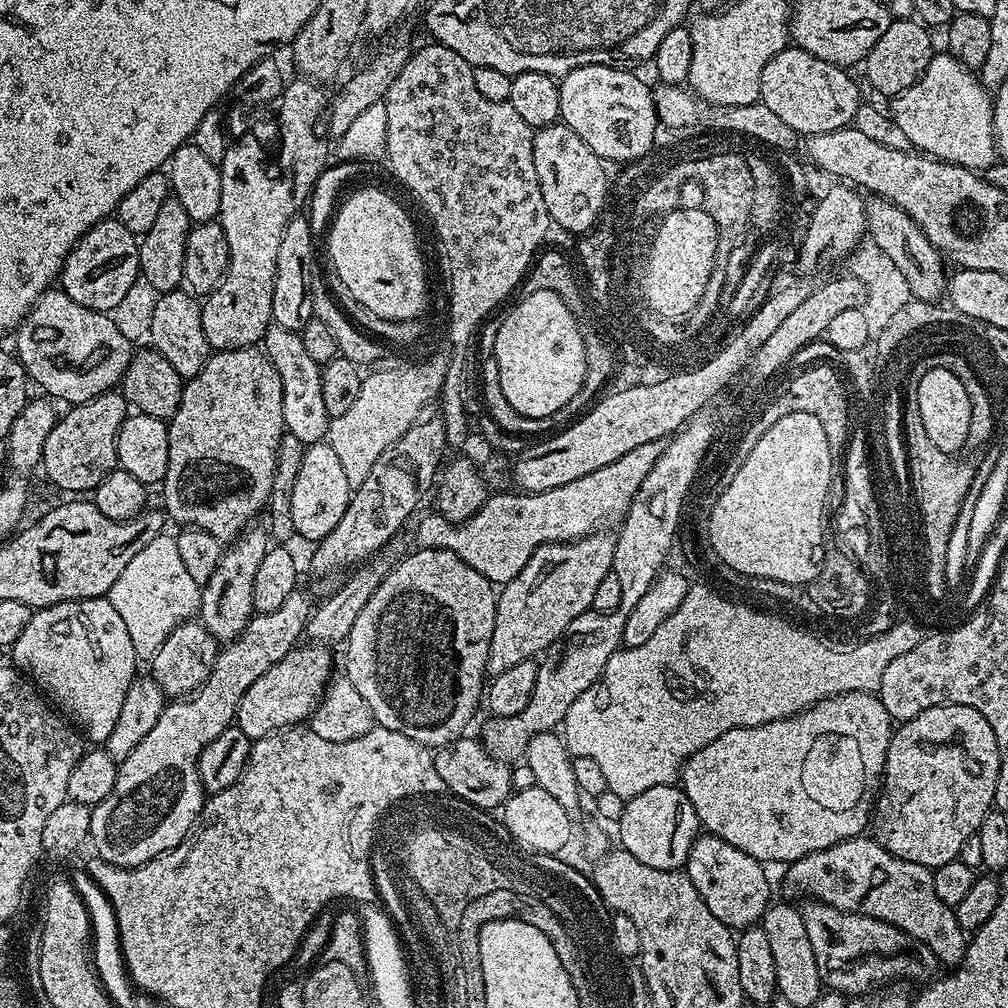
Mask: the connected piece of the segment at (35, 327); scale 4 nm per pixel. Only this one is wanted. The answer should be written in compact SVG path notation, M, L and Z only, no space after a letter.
M49 290L32 305L14 333L15 340L14 355L29 381L35 387L37 384L38 387L45 388L49 397L57 401L65 400L65 405L68 406L90 402L90 398L98 398L98 394L113 391L126 374L126 366L131 362L134 351L134 345L122 336L109 313L90 310L74 302L74 298L70 298L62 290Z

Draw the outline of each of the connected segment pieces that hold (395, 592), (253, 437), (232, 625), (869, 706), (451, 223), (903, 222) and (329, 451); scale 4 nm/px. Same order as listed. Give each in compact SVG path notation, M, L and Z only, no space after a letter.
M416 548L412 553L405 555L399 562L393 564L378 590L370 594L370 602L366 602L366 607L358 613L358 619L355 620L354 626L350 626L350 634L346 641L348 653L344 656L344 668L346 679L354 682L358 694L366 698L366 706L370 706L373 721L379 727L386 730L398 730L398 734L406 734L414 742L418 742L424 748L429 750L439 750L446 744L452 743L461 735L460 732L472 720L472 715L476 712L476 707L481 707L482 697L486 692L486 673L488 671L488 651L490 650L490 638L494 634L494 618L496 617L496 598L497 589L484 577L474 570L474 566L466 566L458 554L450 550L441 548Z
M259 347L239 348L225 352L213 351L207 362L185 383L182 390L182 402L178 402L178 410L172 419L167 421L168 437L170 438L170 462L162 481L164 488L163 511L169 521L177 520L177 525L206 530L221 542L232 542L237 539L253 523L256 515L265 511L268 499L274 486L274 466L278 458L278 442L284 437L284 419L282 418L282 378L278 378L278 370L264 355Z
M249 527L235 543L221 551L214 574L210 574L200 589L198 620L217 642L236 640L253 618L254 578L258 574L258 565L262 558L266 558L270 547L269 533L256 527Z
M843 692L837 696L827 696L825 700L811 704L809 708L793 716L766 722L762 726L726 730L722 738L714 738L710 746L702 746L702 750L698 750L698 754L694 754L684 764L682 787L686 798L690 798L705 833L722 838L722 842L730 842L730 846L738 846L742 854L750 854L750 858L761 861L765 865L787 866L806 854L826 850L838 842L859 836L867 829L864 828L867 824L869 827L870 817L873 815L876 798L880 791L888 743L892 740L893 731L894 721L886 714L886 706L882 706L879 695L870 692Z
M428 42L425 48L417 47L413 51L411 58L406 62L406 66L402 66L402 71L398 73L398 78L394 78L394 86L390 86L390 90L385 94L382 101L386 106L386 165L388 164L389 170L396 175L397 182L402 187L409 188L420 199L420 204L424 207L424 212L428 215L433 230L436 231L436 240L440 243L440 268L448 275L448 284L452 287L452 305L448 308L448 316L452 319L448 324L448 340L452 343L452 346L448 350L447 370L438 398L438 405L440 404L438 410L444 424L445 443L449 447L462 445L468 436L468 421L470 421L470 418L464 404L465 397L470 392L470 387L468 387L468 364L466 362L468 343L471 342L476 327L519 284L521 287L522 281L527 277L538 253L541 251L542 245L540 243L547 238L548 228L550 229L546 202L542 202L542 186L538 186L538 174L534 171L534 142L532 141L534 130L518 115L518 110L514 110L514 106L509 104L508 101L490 102L490 98L484 97L474 82L472 69L472 65L466 62L466 58L462 58L462 54L450 50L445 44Z
M883 198L867 201L867 235L894 262L901 272L904 283L908 284L911 295L917 300L939 301L946 292L946 275L944 276L945 257L922 234L916 221L910 218L896 204Z
M326 442L307 445L298 478L294 481L294 494L290 494L290 518L294 518L296 536L311 542L324 540L326 534L342 522L342 514L346 514L353 491L350 482L346 482L342 462L331 446Z

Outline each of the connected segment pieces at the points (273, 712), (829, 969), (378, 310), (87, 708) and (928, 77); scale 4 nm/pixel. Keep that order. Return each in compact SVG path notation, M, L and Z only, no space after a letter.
M315 642L307 645L309 648L297 646L282 658L282 662L274 662L246 694L242 694L242 702L238 702L235 727L242 730L251 741L260 740L266 734L277 732L280 728L291 728L307 721L312 711L316 709L324 690L333 679L332 656L327 647Z
M808 902L808 905L803 905L802 911L806 922L806 934L810 938L810 947L814 949L814 962L818 962L821 985L827 986L831 991L841 993L848 998L864 998L871 993L868 992L871 988L880 990L889 982L899 981L901 978L924 982L937 975L938 961L930 946L918 942L890 922L865 916L863 912L843 912L834 906L819 902Z
M360 188L352 197L345 199L336 210L326 237L328 256L332 259L331 271L342 278L346 290L354 294L366 310L387 320L420 320L428 304L428 276L424 273L424 256L416 241L416 228L408 212L392 196L380 188Z
M95 596L89 600L71 600L49 608L35 609L26 630L22 630L18 642L12 644L10 655L13 660L11 663L17 669L27 670L37 689L87 739L89 736L93 745L103 745L104 741L110 738L110 730L114 730L114 725L118 723L118 713L122 711L126 690L130 690L132 681L138 675L138 657L134 650L134 642L130 642L130 633L126 630L126 625L122 622L118 610L114 610L107 598Z
M947 50L937 51L926 70L920 75L920 81L891 101L890 115L908 139L909 145L921 153L949 164L961 164L964 168L984 170L992 163L997 163L996 130L992 125L993 97L984 81L971 68L967 68L958 58L954 58Z

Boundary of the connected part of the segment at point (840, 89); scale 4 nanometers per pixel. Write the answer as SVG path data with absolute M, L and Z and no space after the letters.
M789 46L766 62L766 70L762 70L760 100L804 138L847 128L855 121L862 103L860 88L848 74L837 64L822 62L822 58L814 58L814 54L806 50Z

